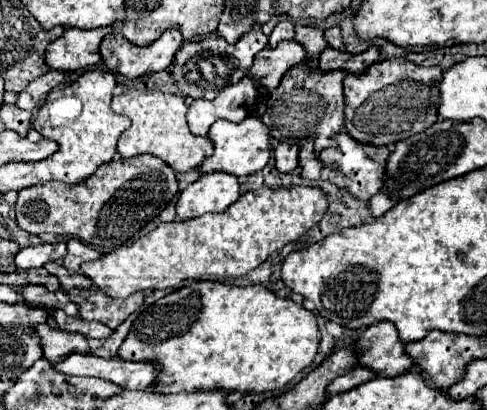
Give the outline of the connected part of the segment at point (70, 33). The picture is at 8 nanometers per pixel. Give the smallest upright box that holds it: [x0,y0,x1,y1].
[46,28,112,72]

